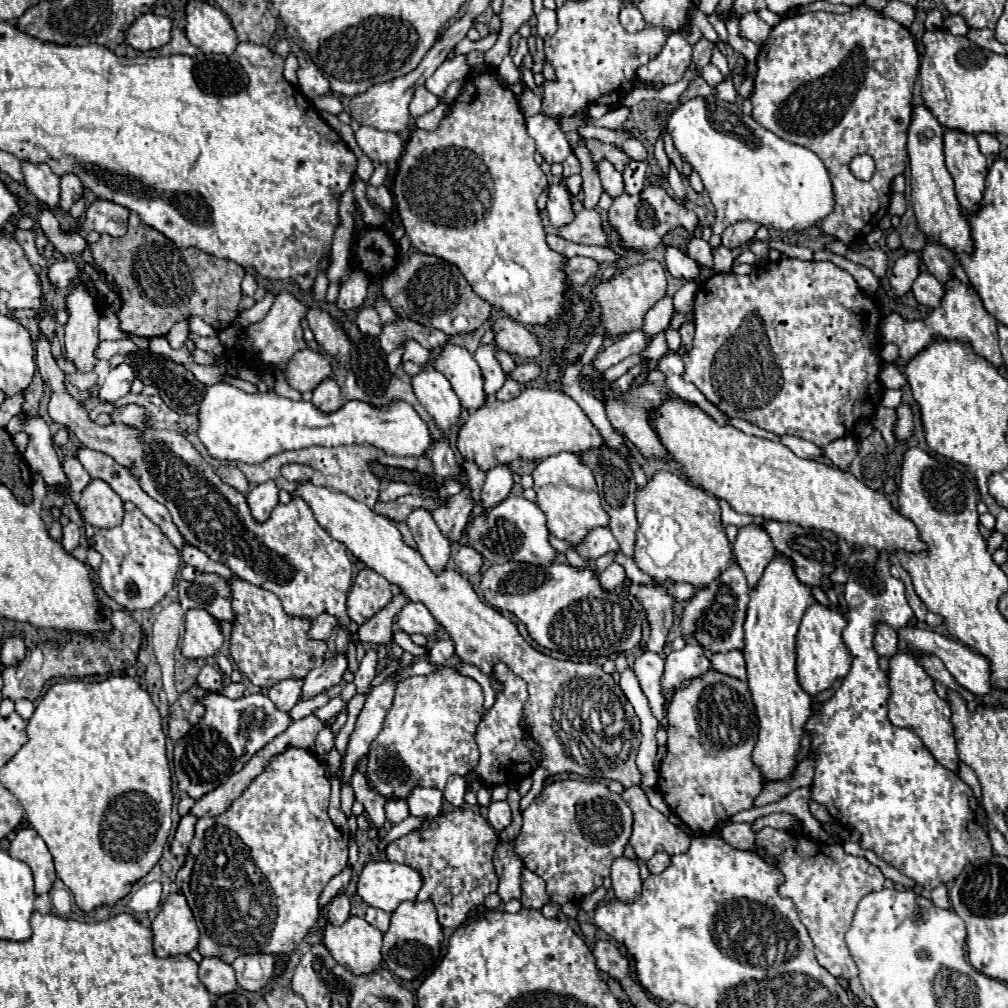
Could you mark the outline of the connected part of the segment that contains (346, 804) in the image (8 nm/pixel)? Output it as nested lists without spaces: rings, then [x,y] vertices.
[[[344,783],[342,787],[344,787],[344,789],[342,789],[340,809],[342,809],[342,813],[344,813],[346,817],[350,817],[350,807],[352,807],[352,803],[354,803],[354,791],[352,791],[352,785],[350,785],[350,783]]]

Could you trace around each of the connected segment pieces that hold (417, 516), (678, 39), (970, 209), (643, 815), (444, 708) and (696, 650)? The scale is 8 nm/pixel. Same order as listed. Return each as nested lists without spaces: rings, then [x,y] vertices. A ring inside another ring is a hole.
[[[414,509],[408,515],[406,525],[410,527],[416,549],[422,553],[424,561],[434,573],[440,573],[450,557],[450,541],[440,533],[432,513],[428,513],[428,509]]]
[[[672,31],[666,37],[660,53],[636,71],[640,81],[662,81],[664,85],[676,83],[684,77],[692,63],[692,47],[684,39],[682,31]]]
[[[952,129],[944,131],[944,161],[954,179],[960,209],[970,217],[980,209],[980,197],[988,175],[988,163],[978,149],[976,137]]]
[[[634,785],[634,787],[628,787],[624,789],[622,793],[622,799],[630,805],[632,813],[634,813],[634,827],[632,827],[632,837],[630,837],[630,845],[634,847],[636,851],[636,857],[640,861],[648,861],[654,853],[658,851],[664,851],[664,853],[670,853],[670,855],[678,855],[678,853],[686,853],[688,847],[690,847],[690,837],[684,829],[672,825],[668,821],[666,815],[662,815],[658,809],[654,809],[650,803],[648,803],[648,797],[646,793],[642,791],[642,787]]]
[[[438,667],[430,675],[420,677],[408,677],[404,681],[398,681],[394,703],[386,715],[384,727],[380,735],[372,741],[368,751],[368,765],[366,775],[372,785],[384,799],[408,799],[408,793],[420,785],[420,787],[436,787],[444,789],[446,779],[450,775],[462,775],[466,777],[476,769],[478,765],[478,745],[474,741],[476,725],[482,717],[482,703],[484,693],[478,681],[458,673],[454,667]]]
[[[686,645],[680,651],[672,651],[666,657],[666,669],[662,677],[662,691],[668,695],[676,687],[688,685],[688,679],[700,677],[710,669],[710,661],[700,645]]]

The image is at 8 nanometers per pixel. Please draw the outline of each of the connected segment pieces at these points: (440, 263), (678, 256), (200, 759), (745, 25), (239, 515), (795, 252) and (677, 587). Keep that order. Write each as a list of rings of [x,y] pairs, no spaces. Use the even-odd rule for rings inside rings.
[[[420,251],[410,255],[406,261],[400,261],[388,275],[384,275],[382,295],[392,309],[400,309],[402,319],[418,321],[420,325],[440,329],[449,336],[461,334],[461,331],[457,333],[452,325],[457,315],[463,320],[463,335],[474,333],[492,315],[492,305],[472,291],[472,287],[456,265]]]
[[[668,247],[666,249],[666,267],[678,279],[698,281],[698,277],[700,277],[698,263],[692,257],[688,257],[686,253],[682,253],[678,247]]]
[[[208,693],[204,697],[206,713],[198,725],[194,725],[186,737],[174,747],[174,771],[180,791],[192,799],[214,791],[218,785],[238,773],[250,757],[280,735],[290,723],[290,715],[276,709],[276,705],[262,693],[246,695],[240,699],[228,699],[220,693]]]
[[[752,11],[740,19],[740,31],[742,31],[742,37],[754,41],[756,45],[762,45],[768,39],[768,33],[772,31],[772,27],[766,25],[762,19],[758,19],[756,11]]]
[[[44,337],[36,341],[36,365],[44,383],[52,389],[48,403],[52,421],[74,431],[84,447],[102,451],[130,469],[140,487],[168,507],[176,527],[190,545],[204,551],[212,561],[230,567],[240,579],[278,595],[288,615],[316,619],[324,611],[332,613],[348,635],[350,671],[354,673],[358,669],[356,643],[348,631],[350,617],[346,613],[346,595],[352,585],[352,563],[346,545],[332,539],[318,525],[304,499],[294,497],[286,505],[278,503],[270,517],[264,523],[258,523],[248,509],[246,495],[226,485],[182,433],[152,427],[138,433],[126,425],[98,427],[88,417],[84,405],[66,391],[64,373],[50,355],[50,343]]]
[[[770,240],[768,246],[772,249],[776,249],[781,253],[785,253],[790,258],[797,258],[802,261],[813,260],[813,252],[806,247],[800,245],[786,244],[781,240]]]
[[[670,583],[666,585],[668,587],[668,595],[674,599],[674,601],[688,601],[692,595],[696,595],[696,587],[688,585],[688,583]]]

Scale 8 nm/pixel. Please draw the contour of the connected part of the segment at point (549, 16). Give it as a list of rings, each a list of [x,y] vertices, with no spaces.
[[[542,9],[540,13],[538,13],[538,35],[544,39],[544,41],[548,41],[554,33],[556,33],[556,29],[558,29],[558,23],[556,23],[556,11],[552,11],[552,9]]]

